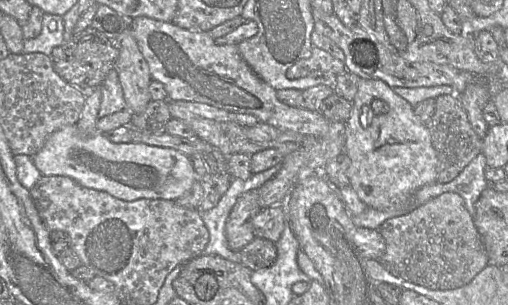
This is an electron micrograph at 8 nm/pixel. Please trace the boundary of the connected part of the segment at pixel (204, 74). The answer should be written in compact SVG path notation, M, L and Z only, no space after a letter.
M139 16L131 20L131 31L146 59L152 80L164 85L169 101L204 103L229 113L250 114L260 123L266 123L281 132L291 131L302 135L323 137L330 121L319 111L288 106L277 98L277 91L264 82L242 58L235 44L217 45L208 32L195 32L181 28L173 22Z

